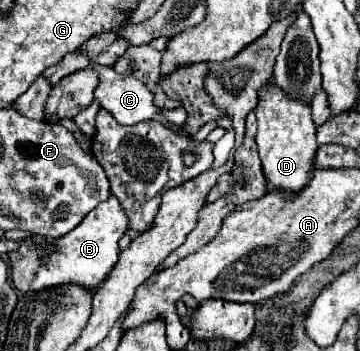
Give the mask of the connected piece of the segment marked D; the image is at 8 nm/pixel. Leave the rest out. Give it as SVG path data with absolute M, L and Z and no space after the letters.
M274 81L262 89L262 101L258 101L256 109L258 117L258 133L256 143L264 167L264 175L268 181L268 191L300 191L312 171L312 161L318 149L316 143L316 125L312 121L310 105L302 105L302 101L290 101Z

